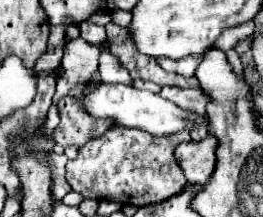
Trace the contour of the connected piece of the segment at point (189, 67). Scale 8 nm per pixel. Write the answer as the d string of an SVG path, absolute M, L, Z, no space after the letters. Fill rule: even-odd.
M190 54L190 56L180 58L180 60L156 58L156 62L158 62L166 72L176 72L176 74L182 74L182 76L194 76L198 64L202 62L202 54Z

